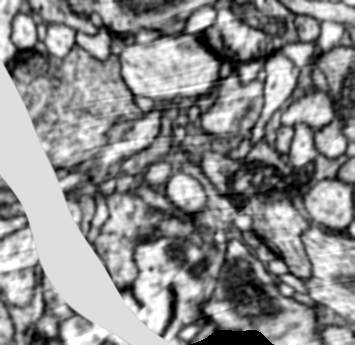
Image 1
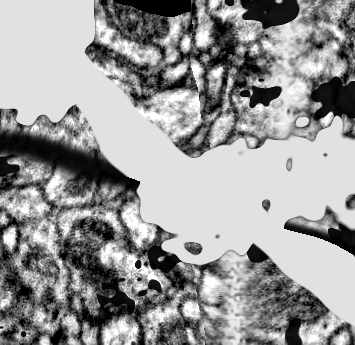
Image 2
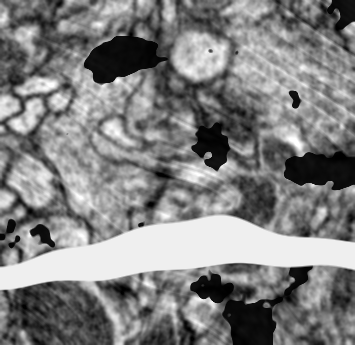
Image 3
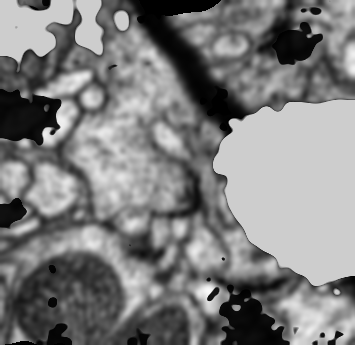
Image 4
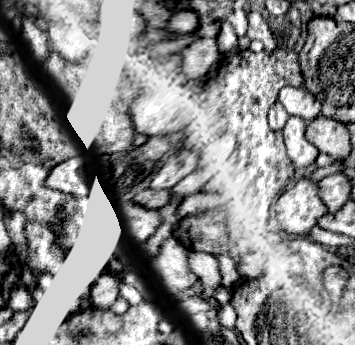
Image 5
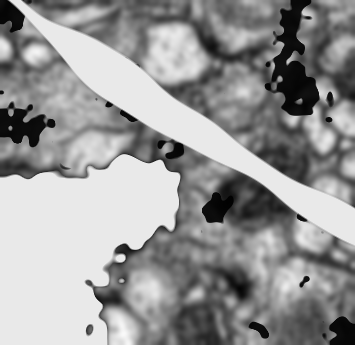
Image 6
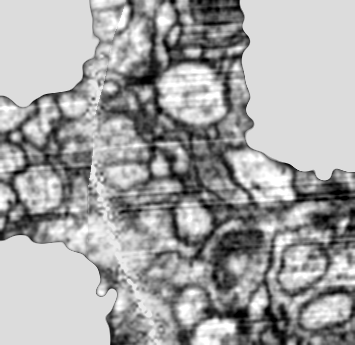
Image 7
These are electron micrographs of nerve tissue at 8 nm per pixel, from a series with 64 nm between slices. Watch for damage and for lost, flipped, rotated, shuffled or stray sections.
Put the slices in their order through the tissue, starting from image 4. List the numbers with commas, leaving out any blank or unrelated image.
4, 5, 3, 2, 7, 6, 1

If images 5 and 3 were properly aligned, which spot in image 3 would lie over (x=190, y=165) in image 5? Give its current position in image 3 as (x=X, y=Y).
(x=166, y=126)

